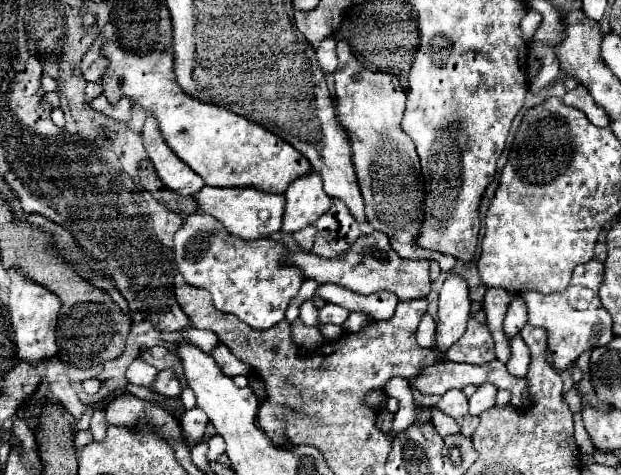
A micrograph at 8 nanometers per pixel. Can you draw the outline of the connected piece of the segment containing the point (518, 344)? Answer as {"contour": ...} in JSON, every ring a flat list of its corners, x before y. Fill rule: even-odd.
{"contour":[[518,333,514,337,508,337,508,347,510,347,510,359,506,363,508,371,514,377,526,377,528,363,530,363,530,351,528,351,528,345,524,343,522,335]]}

